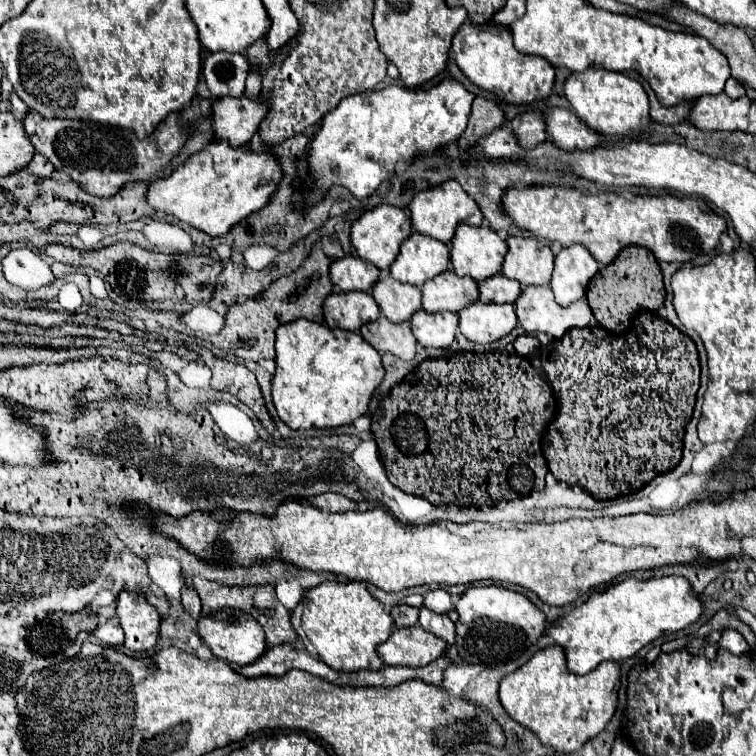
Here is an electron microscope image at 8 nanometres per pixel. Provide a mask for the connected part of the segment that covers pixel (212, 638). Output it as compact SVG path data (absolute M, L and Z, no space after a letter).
M225 608L225 610L217 610L217 612L207 614L207 618L201 616L199 634L201 634L203 642L213 650L215 658L221 658L221 660L227 660L227 662L239 664L239 666L253 664L267 650L265 632L261 630L261 624L253 616L249 616L241 610Z

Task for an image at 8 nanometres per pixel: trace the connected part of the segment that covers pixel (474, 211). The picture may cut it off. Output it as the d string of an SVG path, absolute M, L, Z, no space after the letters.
M447 180L439 186L431 186L427 190L421 190L413 196L413 200L407 206L409 216L411 216L411 226L415 232L431 236L435 240L441 240L445 244L451 242L455 228L459 224L471 224L471 226L479 226L483 222L483 214L479 210L479 206L475 204L475 200L459 186L459 182L455 180Z

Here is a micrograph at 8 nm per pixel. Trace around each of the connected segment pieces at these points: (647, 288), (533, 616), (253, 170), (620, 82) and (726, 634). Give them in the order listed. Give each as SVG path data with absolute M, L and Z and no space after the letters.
M625 246L617 258L601 268L593 282L587 286L587 302L591 306L591 312L595 320L609 332L621 334L631 326L631 320L641 310L655 312L659 306L663 306L665 300L665 286L663 276L659 270L659 264L655 256L643 248L643 246Z
M471 586L459 596L455 610L459 612L457 622L457 646L459 654L467 664L497 666L515 660L547 628L545 614L521 592L501 586Z
M215 140L207 144L201 152L193 154L185 164L181 164L177 170L173 170L171 176L161 178L149 186L147 202L153 210L171 214L203 232L209 236L225 236L233 226L237 226L243 218L249 214L265 208L275 194L279 182L281 182L281 166L277 162L277 156L273 152L253 152L247 148L231 148L225 140Z
M589 66L583 72L573 72L571 76L567 76L563 90L575 114L605 138L611 138L617 142L637 138L643 132L643 124L651 122L649 100L643 86L621 72Z
M731 628L723 630L719 646L725 648L725 650L729 650L731 654L745 654L745 652L749 652L749 646L747 646L745 638L737 630L731 630Z

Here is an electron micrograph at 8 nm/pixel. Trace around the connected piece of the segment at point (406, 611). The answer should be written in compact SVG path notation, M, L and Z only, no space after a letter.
M397 604L391 608L391 616L395 618L395 624L399 628L403 626L415 626L417 618L419 618L419 608L407 606L407 604Z

